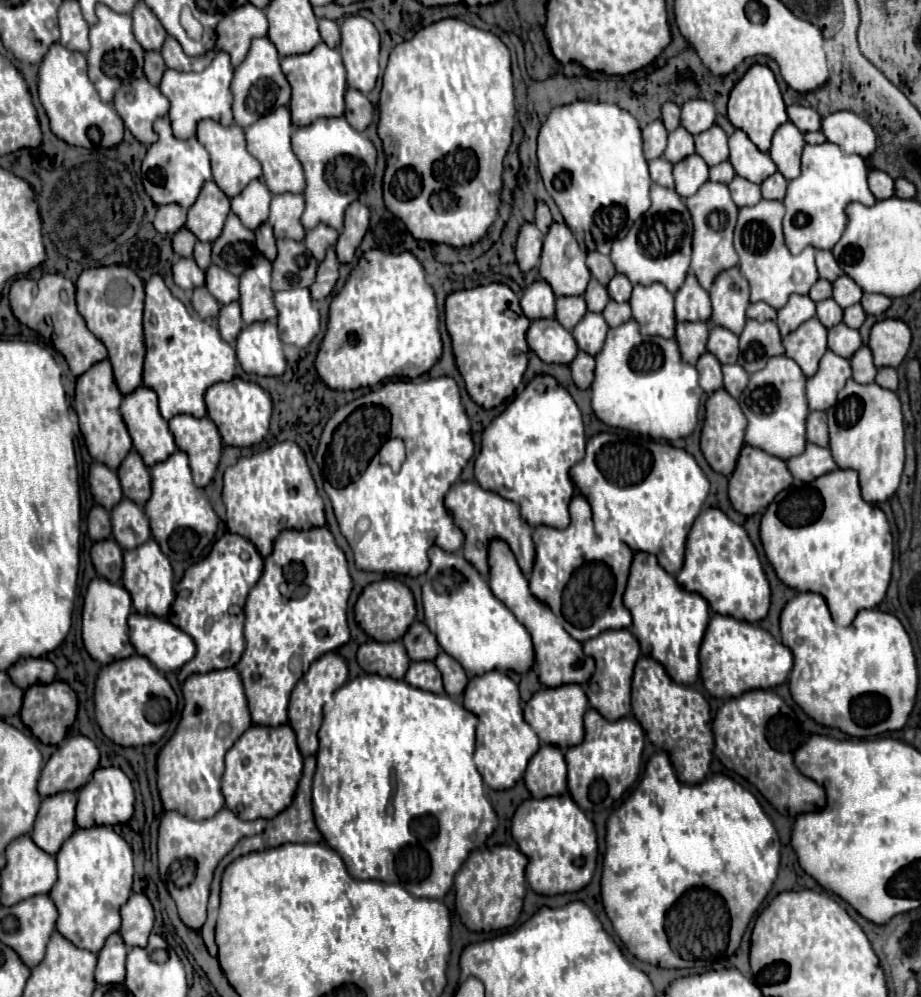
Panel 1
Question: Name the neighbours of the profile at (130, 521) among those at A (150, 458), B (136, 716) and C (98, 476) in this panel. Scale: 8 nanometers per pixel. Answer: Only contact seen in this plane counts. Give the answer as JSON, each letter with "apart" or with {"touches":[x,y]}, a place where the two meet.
{"A":"apart","B":"apart","C":{"touches":[116,504]}}

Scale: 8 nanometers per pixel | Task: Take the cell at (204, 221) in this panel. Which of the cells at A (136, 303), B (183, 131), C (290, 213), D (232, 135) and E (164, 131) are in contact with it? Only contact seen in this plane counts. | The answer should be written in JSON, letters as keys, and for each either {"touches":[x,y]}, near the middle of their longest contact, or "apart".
{"A":"apart","B":"apart","C":"apart","D":{"touches":[221,189]},"E":{"touches":[199,193]}}

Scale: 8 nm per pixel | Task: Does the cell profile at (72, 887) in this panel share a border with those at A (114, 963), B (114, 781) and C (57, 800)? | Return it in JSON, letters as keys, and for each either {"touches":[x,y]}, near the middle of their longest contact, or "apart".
{"A":{"touches":[106,940]},"B":{"touches":[96,825]},"C":{"touches":[65,841]}}

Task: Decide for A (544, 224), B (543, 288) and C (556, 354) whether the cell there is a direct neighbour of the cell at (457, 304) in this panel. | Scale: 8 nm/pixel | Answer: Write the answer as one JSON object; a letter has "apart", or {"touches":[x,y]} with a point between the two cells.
{"A":"apart","B":{"touches":[523,311]},"C":{"touches":[526,338]}}

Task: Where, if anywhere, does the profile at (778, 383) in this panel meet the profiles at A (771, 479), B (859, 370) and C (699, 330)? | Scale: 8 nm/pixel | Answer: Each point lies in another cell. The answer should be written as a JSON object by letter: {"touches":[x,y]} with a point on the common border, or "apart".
{"A":{"touches":[766,452]},"B":"apart","C":"apart"}

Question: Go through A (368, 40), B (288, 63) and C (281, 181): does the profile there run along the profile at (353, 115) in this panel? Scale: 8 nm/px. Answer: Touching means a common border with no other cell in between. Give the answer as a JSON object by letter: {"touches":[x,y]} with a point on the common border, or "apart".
{"A":{"touches":[357,90]},"B":{"touches":[344,101]},"C":"apart"}

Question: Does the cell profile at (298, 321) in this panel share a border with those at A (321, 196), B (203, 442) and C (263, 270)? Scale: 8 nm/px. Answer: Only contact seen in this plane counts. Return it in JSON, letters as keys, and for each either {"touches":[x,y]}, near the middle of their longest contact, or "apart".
{"A":"apart","B":"apart","C":{"touches":[275,306]}}

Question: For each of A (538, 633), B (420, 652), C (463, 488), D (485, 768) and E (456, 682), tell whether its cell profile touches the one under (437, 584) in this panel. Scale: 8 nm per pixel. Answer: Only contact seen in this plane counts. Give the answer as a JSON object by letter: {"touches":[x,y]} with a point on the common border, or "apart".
{"A":{"touches":[516,619]},"B":{"touches":[433,634]},"C":{"touches":[474,566]},"D":{"touches":[489,671]},"E":{"touches":[456,660]}}

